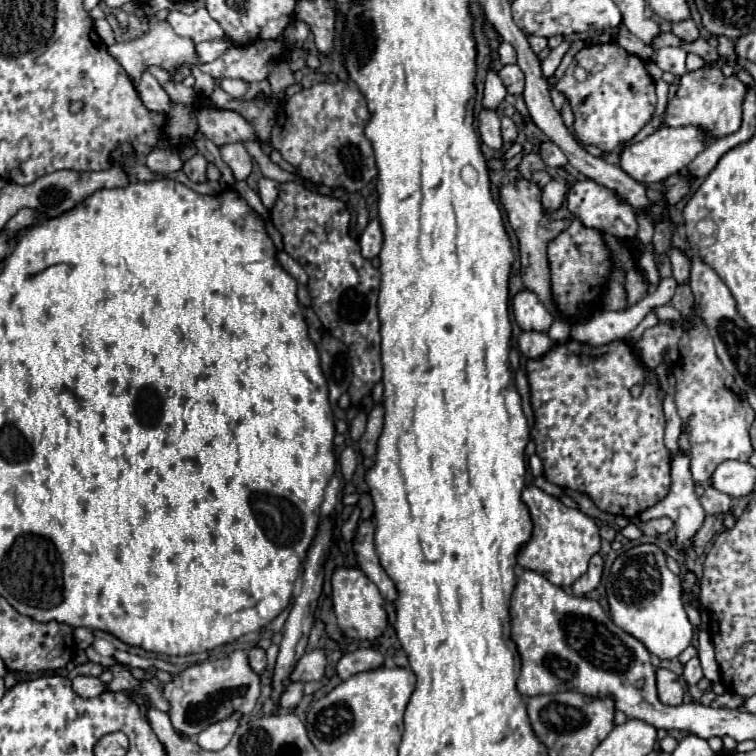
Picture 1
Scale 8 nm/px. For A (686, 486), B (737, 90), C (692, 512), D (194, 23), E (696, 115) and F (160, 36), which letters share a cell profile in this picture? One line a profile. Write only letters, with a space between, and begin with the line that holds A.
A C
B E
D
F

